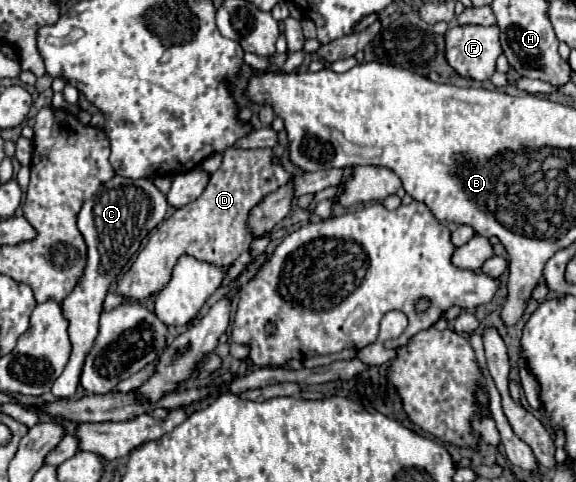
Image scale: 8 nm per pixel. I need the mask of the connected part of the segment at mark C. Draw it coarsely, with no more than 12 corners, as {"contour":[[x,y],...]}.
{"contour":[[115,176],[81,208],[87,266],[61,308],[71,398],[109,286],[165,218],[151,180]]}

